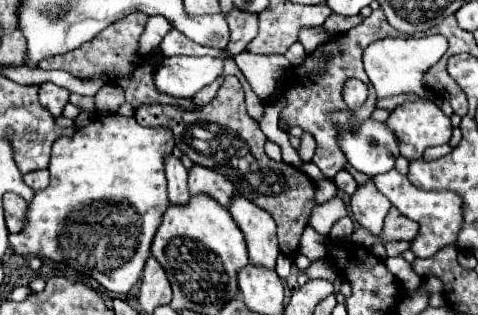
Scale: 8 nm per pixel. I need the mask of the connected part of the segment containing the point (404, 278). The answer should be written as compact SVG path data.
M396 256L396 258L386 258L384 260L388 270L402 282L402 286L410 292L414 292L420 284L422 284L422 278L416 276L416 272L412 270L412 266L402 258L402 256Z

